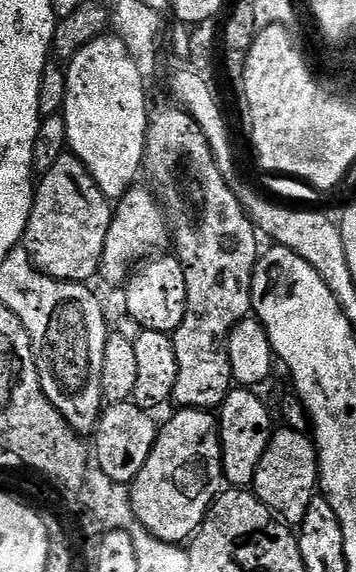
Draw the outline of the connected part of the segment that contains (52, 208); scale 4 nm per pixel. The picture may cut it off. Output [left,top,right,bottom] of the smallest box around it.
[22,152,113,283]

